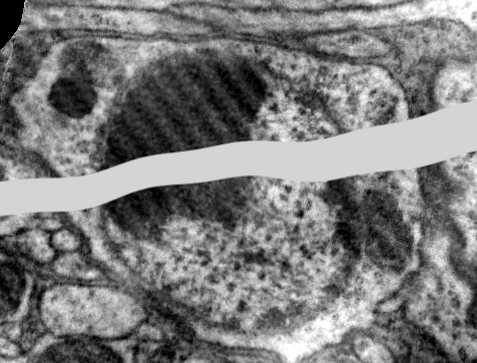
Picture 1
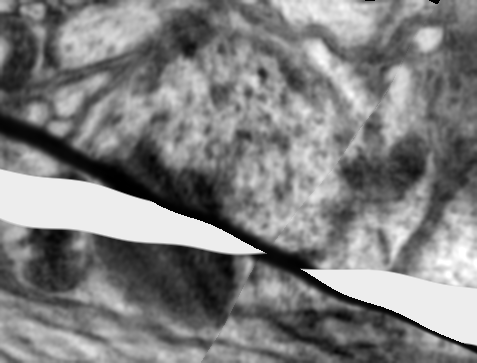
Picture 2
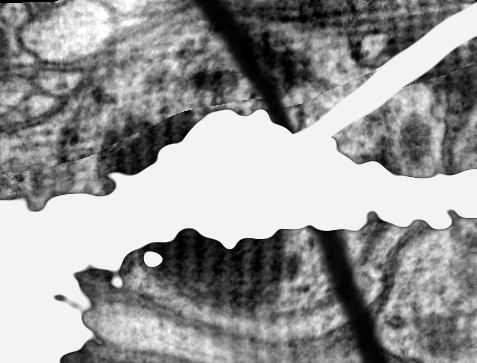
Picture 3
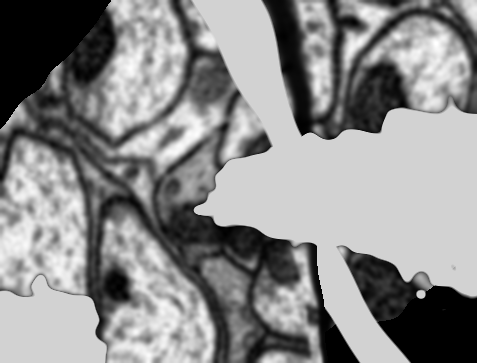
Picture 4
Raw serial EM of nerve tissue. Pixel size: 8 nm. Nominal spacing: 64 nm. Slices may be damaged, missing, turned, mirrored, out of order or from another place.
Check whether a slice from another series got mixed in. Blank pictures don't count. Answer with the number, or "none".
4

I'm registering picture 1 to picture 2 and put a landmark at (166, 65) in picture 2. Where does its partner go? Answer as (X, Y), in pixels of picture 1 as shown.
(147, 276)

